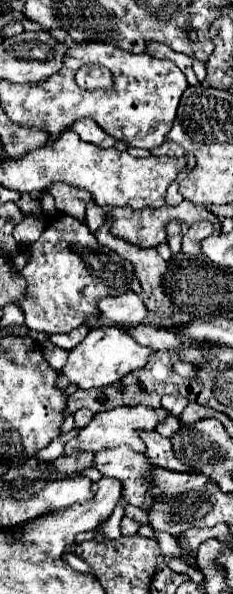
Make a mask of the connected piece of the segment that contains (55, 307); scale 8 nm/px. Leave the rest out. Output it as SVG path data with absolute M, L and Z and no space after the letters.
M72 216L52 220L30 250L32 254L22 270L22 276L28 282L28 292L26 300L22 300L18 306L26 314L26 326L38 332L72 332L74 328L82 326L88 314L100 314L100 298L128 292L134 280L132 262L98 244L88 228Z

